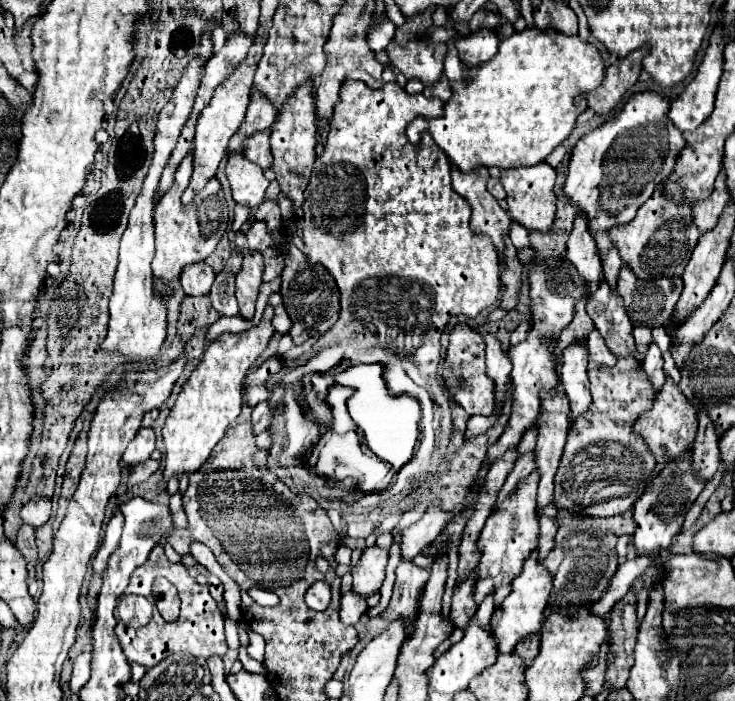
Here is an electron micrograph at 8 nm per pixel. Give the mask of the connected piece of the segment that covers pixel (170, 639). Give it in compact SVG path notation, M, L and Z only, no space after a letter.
M155 546L153 552L149 554L147 562L141 564L133 574L131 574L131 582L127 586L127 594L141 594L141 596L151 596L151 584L155 580L155 576L165 576L171 584L177 584L179 590L179 598L181 598L181 614L175 622L165 622L159 612L155 608L151 622L143 628L131 628L125 626L123 622L117 622L117 636L121 642L121 648L127 656L129 662L137 662L141 666L153 668L155 664L159 664L163 658L167 658L173 652L189 652L195 658L209 658L209 656L223 656L227 652L227 642L225 642L225 630L223 630L223 616L217 610L215 600L209 594L207 586L197 584L195 578L189 576L189 572L181 566L181 564L171 564L165 558L165 552L161 546Z

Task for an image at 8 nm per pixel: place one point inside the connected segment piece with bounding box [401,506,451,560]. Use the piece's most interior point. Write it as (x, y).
(415, 538)

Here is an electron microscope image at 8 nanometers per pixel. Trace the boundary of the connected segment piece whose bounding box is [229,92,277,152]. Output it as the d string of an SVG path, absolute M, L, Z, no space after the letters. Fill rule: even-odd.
M253 92L251 104L249 104L249 108L247 108L247 116L245 116L239 132L231 138L229 152L235 152L235 150L237 150L237 152L243 152L241 142L243 142L247 136L251 136L251 134L255 134L255 132L271 126L271 124L275 122L275 116L277 116L275 106L273 106L261 92Z

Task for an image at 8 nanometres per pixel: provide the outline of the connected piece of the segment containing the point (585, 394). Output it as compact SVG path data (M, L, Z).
M575 340L563 350L561 360L561 384L567 390L573 418L583 414L589 404L589 380L587 380L587 340Z

